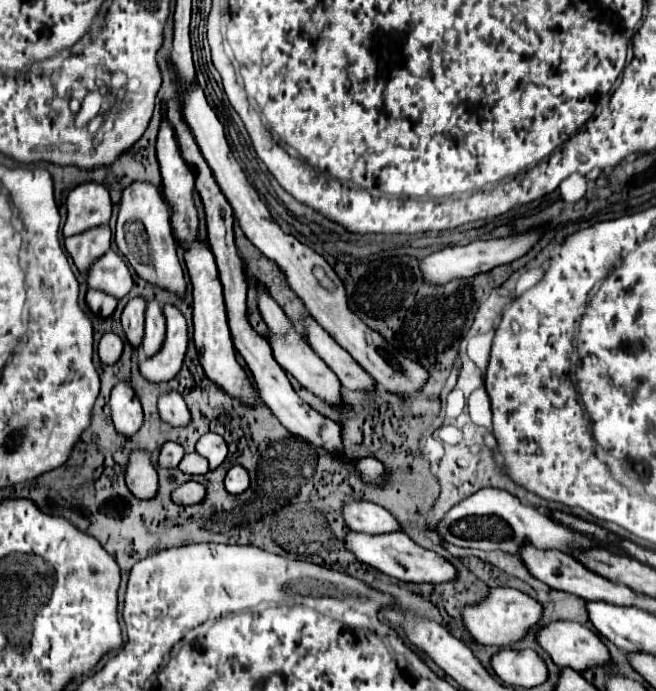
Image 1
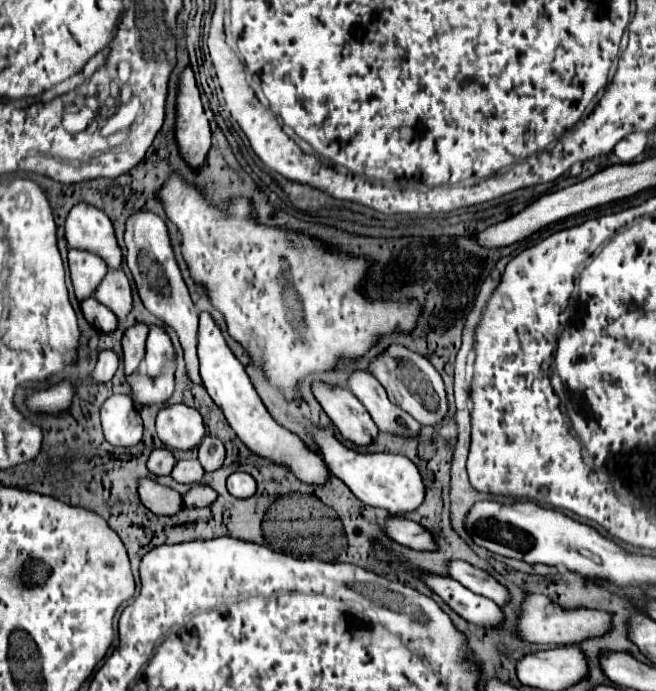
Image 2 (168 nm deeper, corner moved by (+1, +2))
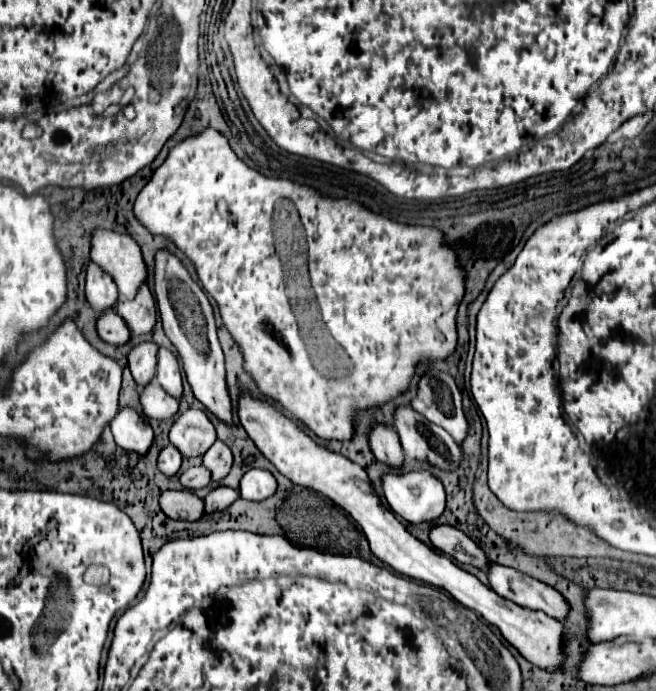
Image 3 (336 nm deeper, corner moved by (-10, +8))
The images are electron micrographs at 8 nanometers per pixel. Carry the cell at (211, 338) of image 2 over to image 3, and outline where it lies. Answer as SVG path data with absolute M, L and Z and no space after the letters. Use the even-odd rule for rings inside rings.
M246 392L240 394L238 404L238 416L248 432L248 436L254 440L258 450L284 474L288 480L292 480L298 486L316 490L324 496L328 496L332 502L336 502L340 508L344 508L364 530L370 550L374 556L378 556L384 564L394 568L396 572L426 582L430 586L446 590L450 596L454 596L460 604L466 608L478 612L486 622L494 624L502 636L536 668L546 672L562 672L566 654L564 654L564 624L560 620L554 620L546 616L544 612L532 612L528 608L518 608L514 602L504 600L498 596L492 588L484 586L476 576L456 566L448 556L432 550L418 538L414 538L398 518L380 502L376 490L372 488L372 482L364 468L356 466L348 458L330 452L322 446L318 446L312 438L308 438L294 422L290 422L286 416L282 416L274 406L270 406L266 400L258 400L248 396Z

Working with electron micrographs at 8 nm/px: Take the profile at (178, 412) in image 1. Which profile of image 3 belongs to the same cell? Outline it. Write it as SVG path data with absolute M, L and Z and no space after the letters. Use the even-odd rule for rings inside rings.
M188 408L174 422L170 442L184 458L194 458L202 456L216 442L216 432L204 410Z

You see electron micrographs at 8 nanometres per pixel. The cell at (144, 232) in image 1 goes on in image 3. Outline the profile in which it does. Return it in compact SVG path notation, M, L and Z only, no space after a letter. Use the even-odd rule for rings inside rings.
M166 250L156 254L154 280L156 280L154 290L156 290L156 300L158 300L158 310L164 324L164 332L178 352L178 360L184 368L186 380L192 386L194 396L220 422L224 422L226 426L232 426L232 400L226 386L224 354L216 336L216 324L214 324L214 314L212 314L208 296L190 278L184 264Z

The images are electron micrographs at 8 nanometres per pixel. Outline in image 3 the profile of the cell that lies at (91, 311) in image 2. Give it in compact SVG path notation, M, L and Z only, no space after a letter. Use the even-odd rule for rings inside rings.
M114 310L104 312L104 316L98 316L96 330L98 330L98 336L106 344L112 344L112 346L122 346L130 340L130 332L128 332L124 320Z

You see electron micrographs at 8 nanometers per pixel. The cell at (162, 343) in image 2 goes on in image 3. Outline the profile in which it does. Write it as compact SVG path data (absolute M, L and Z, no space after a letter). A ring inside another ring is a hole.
M164 348L158 350L158 366L156 366L156 378L160 386L180 400L182 396L182 372L176 356Z

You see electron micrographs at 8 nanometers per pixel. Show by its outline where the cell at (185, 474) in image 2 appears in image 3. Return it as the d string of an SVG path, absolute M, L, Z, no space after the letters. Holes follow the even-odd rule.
M194 466L194 468L188 468L186 472L182 472L180 484L186 490L198 490L198 488L204 488L210 484L210 474L208 474L208 470L204 470L204 466Z

